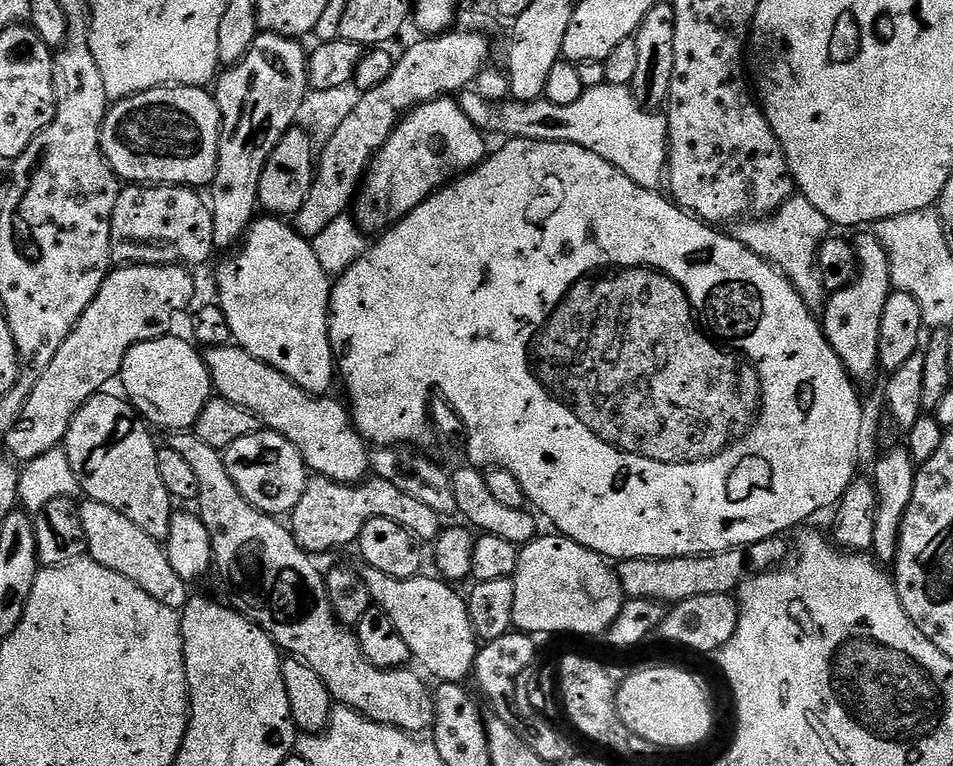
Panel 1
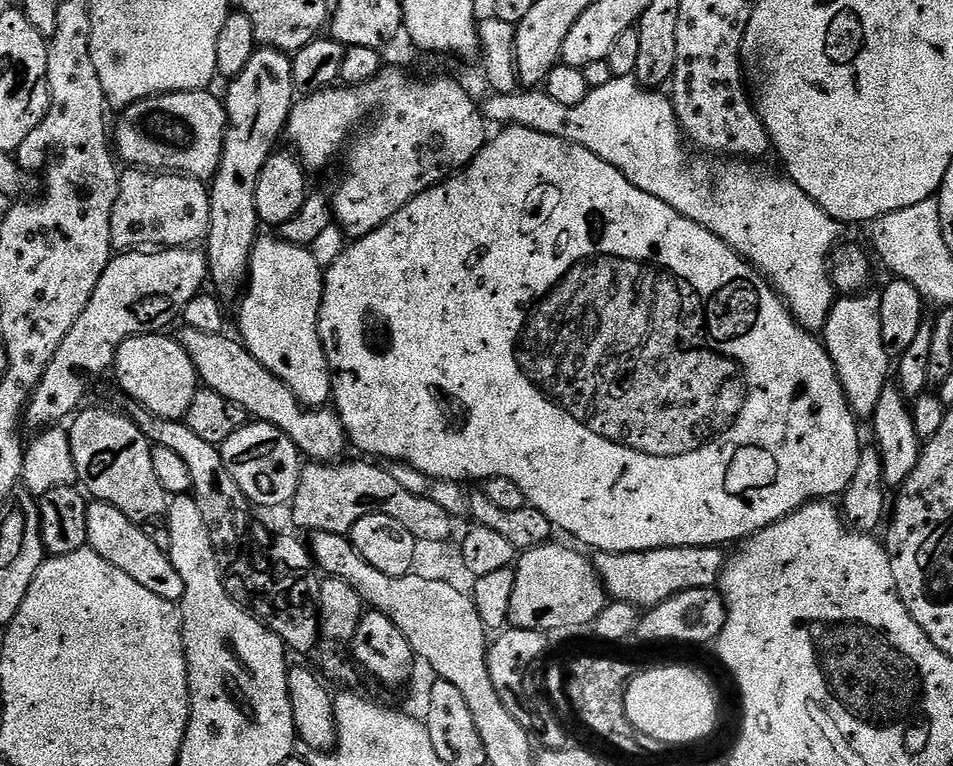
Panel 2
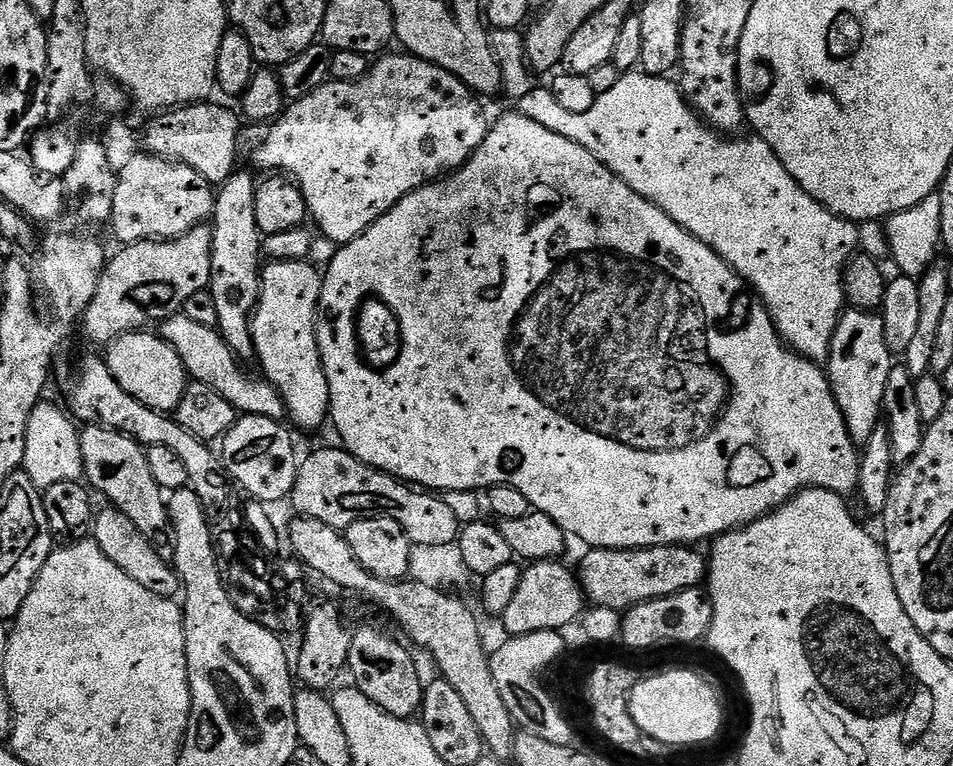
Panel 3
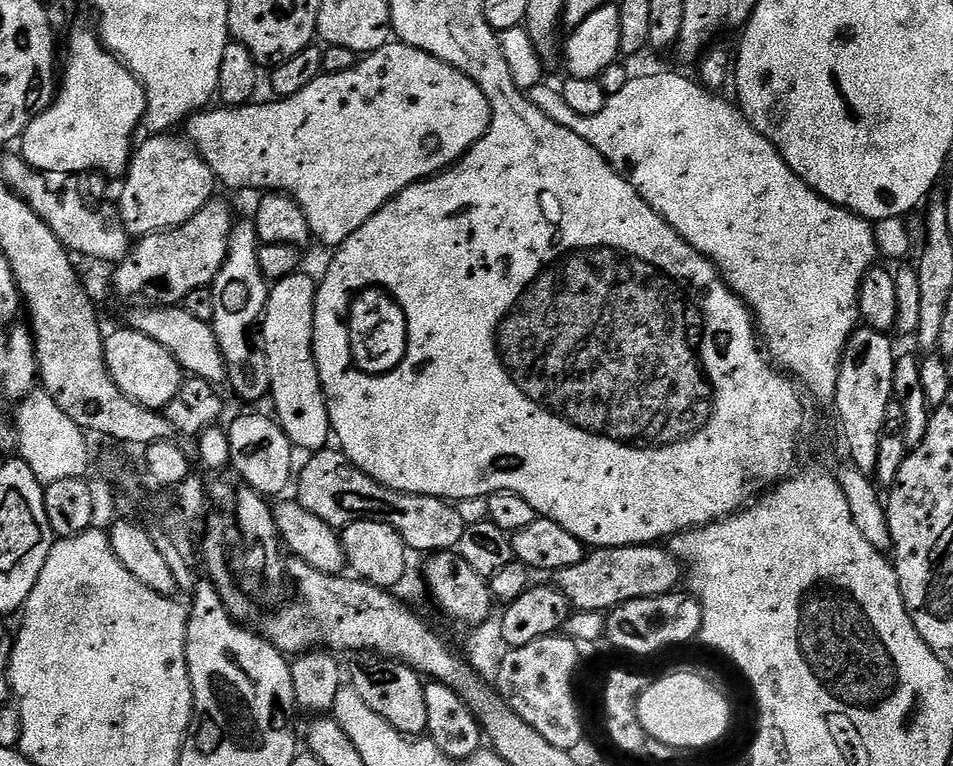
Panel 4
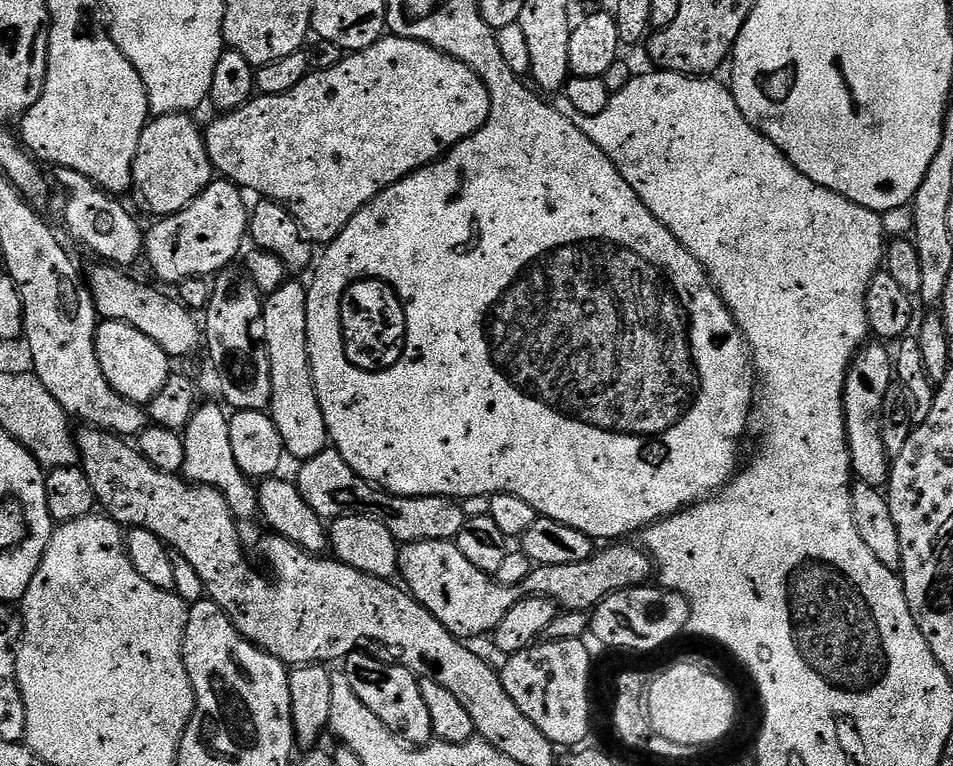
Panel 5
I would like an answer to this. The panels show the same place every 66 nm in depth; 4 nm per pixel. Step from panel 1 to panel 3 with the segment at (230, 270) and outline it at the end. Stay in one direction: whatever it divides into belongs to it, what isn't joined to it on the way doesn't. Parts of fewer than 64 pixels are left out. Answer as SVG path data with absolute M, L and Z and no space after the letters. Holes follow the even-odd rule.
M273 260L263 269L260 277L260 300L252 313L252 337L256 347L255 359L260 360L263 379L276 388L284 399L287 419L293 420L300 428L312 432L329 419L330 386L322 366L316 337L316 307L320 304L321 273L317 265L308 260Z

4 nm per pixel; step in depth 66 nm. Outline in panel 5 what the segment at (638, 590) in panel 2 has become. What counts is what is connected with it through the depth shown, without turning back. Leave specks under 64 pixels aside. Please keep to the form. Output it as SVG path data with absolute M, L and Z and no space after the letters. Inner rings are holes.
M616 542L611 546L597 551L586 562L574 562L566 566L536 566L522 585L523 591L529 596L547 596L553 604L569 612L588 612L601 604L607 596L622 591L623 588L638 588L649 583L653 579L654 565L652 557L648 555L643 547L628 544L632 542Z

